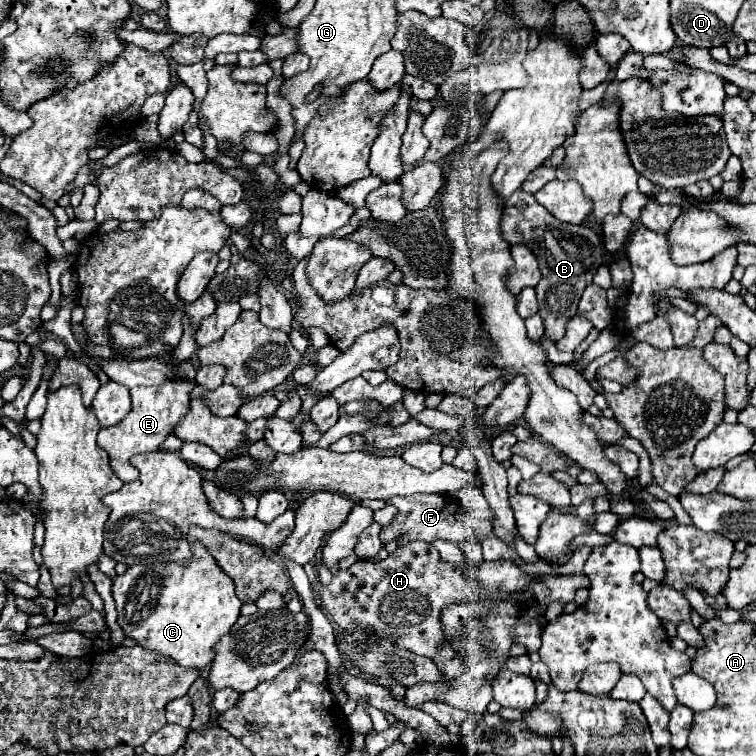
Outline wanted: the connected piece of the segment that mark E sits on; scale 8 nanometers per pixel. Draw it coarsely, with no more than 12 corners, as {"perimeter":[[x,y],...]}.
{"perimeter":[[193,384],[131,390],[133,410],[101,428],[111,470],[137,480],[129,458],[153,452],[189,412]]}

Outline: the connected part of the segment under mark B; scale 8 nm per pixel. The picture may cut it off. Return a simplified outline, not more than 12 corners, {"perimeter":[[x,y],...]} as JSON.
{"perimeter":[[517,190],[503,238],[537,256],[545,334],[557,342],[603,264],[601,238]]}

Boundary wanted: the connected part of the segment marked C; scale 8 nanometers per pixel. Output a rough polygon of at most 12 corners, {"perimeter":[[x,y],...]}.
{"perimeter":[[191,560],[113,580],[123,634],[189,670],[239,618],[233,580]]}

